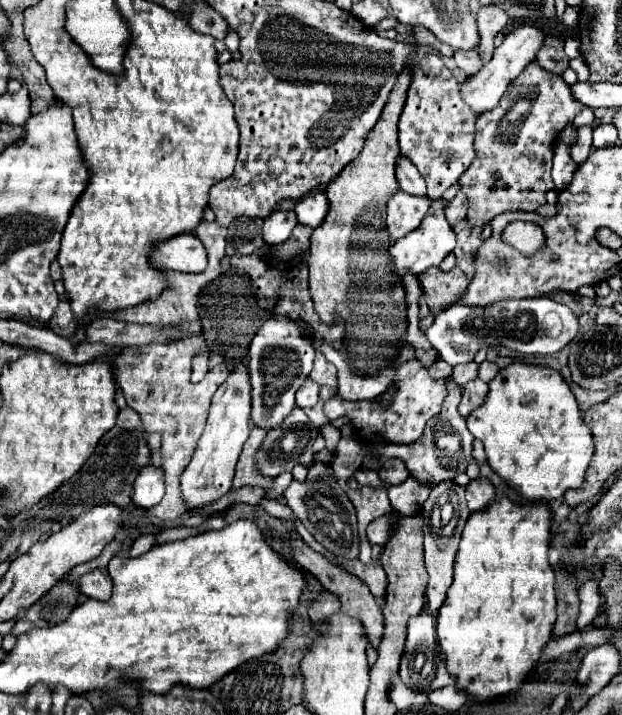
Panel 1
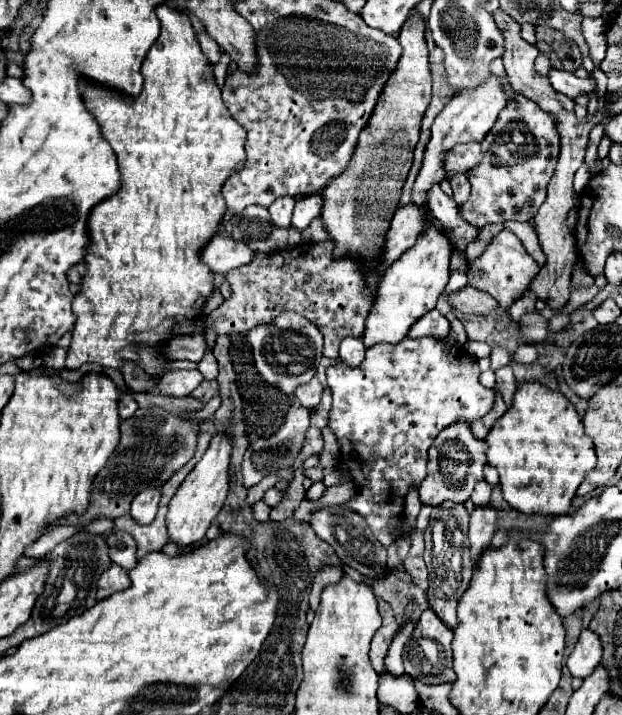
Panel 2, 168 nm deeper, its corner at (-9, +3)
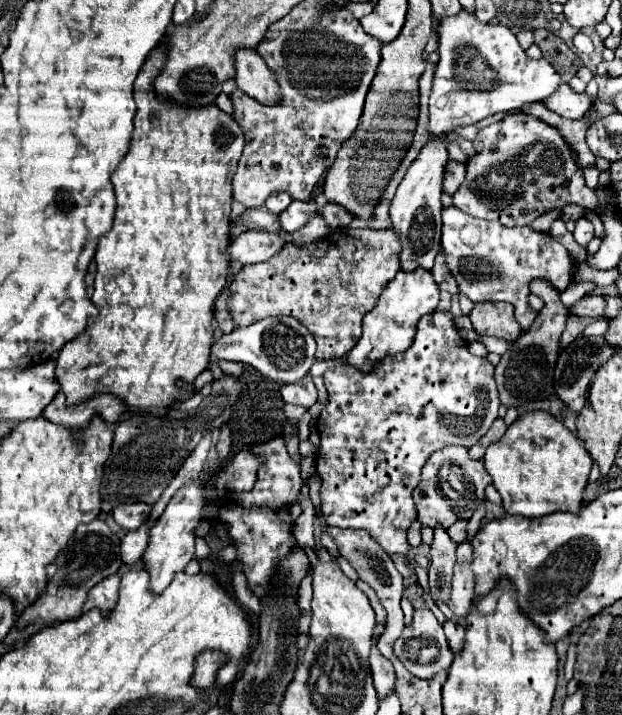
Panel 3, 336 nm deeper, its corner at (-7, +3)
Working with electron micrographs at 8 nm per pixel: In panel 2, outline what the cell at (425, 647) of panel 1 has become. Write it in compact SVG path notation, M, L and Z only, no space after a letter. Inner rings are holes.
M427 608L413 634L411 640L405 646L403 652L403 664L405 664L405 672L411 674L415 680L425 682L425 684L443 684L443 682L455 682L455 672L453 672L453 652L451 652L451 640L453 640L453 632L449 626L445 626L439 616Z

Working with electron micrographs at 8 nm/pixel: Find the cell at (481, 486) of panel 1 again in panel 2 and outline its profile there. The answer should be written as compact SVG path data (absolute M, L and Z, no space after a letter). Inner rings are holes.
M493 504L475 506L469 522L469 542L471 542L471 560L477 562L481 550L485 550L497 532L497 508Z

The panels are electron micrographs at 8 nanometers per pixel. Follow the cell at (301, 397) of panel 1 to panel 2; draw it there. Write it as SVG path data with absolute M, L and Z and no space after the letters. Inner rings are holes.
M313 378L311 382L299 386L299 390L295 392L301 406L305 406L309 410L313 410L321 402L321 394L323 394L323 386L321 386L321 382L317 378Z

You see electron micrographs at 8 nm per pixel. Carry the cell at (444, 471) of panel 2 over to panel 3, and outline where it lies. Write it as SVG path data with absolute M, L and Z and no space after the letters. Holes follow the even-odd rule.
M445 446L445 450L439 450L429 458L425 468L421 470L421 482L413 490L419 522L423 522L423 526L429 528L443 526L447 530L453 522L469 518L475 512L475 508L479 508L481 500L485 500L485 488L489 484L491 478L483 462L471 460L467 450L461 450L461 446Z

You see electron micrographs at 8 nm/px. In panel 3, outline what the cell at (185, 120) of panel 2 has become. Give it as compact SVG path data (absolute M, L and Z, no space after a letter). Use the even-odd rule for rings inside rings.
M159 46L151 52L135 80L137 114L129 152L111 174L117 208L111 230L103 234L97 244L97 276L91 298L99 314L89 320L81 338L61 348L57 358L55 376L67 398L65 404L69 406L87 402L99 394L113 394L125 404L125 412L161 418L177 402L187 400L195 392L195 378L209 366L209 354L215 342L211 326L213 306L227 286L231 272L227 254L231 242L231 180L245 138L233 116L221 112L217 106L181 108L159 102L151 84L163 62L165 48Z

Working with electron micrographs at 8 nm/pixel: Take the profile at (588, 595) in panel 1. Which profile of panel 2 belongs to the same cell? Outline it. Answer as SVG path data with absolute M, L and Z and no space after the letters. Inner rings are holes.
M583 630L579 642L575 644L575 650L567 660L567 668L573 676L585 678L595 670L599 662L601 662L601 640L599 636L595 636L595 632Z

